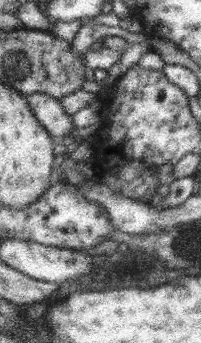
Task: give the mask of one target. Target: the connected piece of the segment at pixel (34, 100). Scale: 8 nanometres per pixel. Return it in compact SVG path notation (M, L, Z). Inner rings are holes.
M45 93L26 96L33 115L48 129L52 136L64 138L72 126L72 114L66 114L57 99Z

